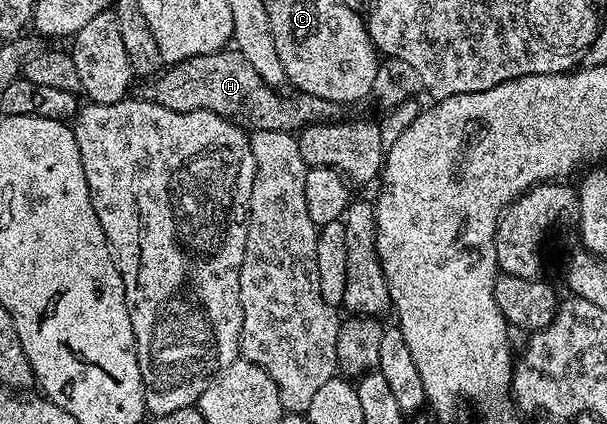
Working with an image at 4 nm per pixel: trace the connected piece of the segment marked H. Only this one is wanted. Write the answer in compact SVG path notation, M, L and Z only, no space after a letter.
M224 48L211 55L194 55L176 61L176 66L168 65L163 73L150 83L146 97L161 108L169 108L173 112L213 112L217 116L227 118L236 126L250 128L255 132L288 132L302 131L305 126L322 122L342 122L348 117L348 107L341 102L325 100L321 96L313 96L302 92L292 92L288 98L282 98L278 89L272 89L261 76L255 74L253 64L236 48Z

